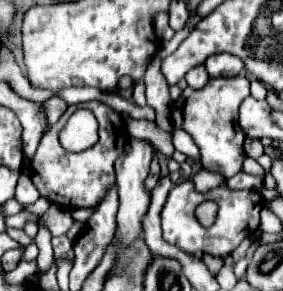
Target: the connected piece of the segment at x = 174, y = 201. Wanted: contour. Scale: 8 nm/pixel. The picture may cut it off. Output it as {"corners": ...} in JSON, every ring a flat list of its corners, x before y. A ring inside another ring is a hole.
{"corners":[[185,179,169,191,167,203,161,211,163,239,187,253,207,253,207,255,215,255,215,257,227,257,237,249,237,245,243,239,247,239,251,235,251,229,249,229,251,211,261,211,261,207,263,207,263,197,259,191,253,191,253,189,233,191,223,183,207,193,199,193,199,191,195,191,193,181],[203,201,215,201,219,207,215,223,211,227,203,227,195,217,197,203,203,203]]}

